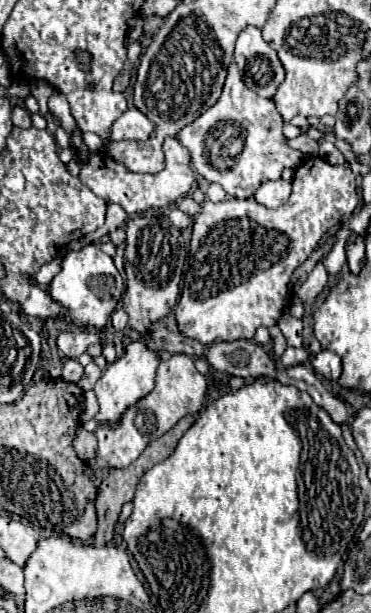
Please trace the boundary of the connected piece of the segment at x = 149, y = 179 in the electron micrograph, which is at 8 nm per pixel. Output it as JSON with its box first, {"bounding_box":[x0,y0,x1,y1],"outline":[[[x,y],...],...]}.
{"bounding_box":[71,128,193,216],"outline":[[[75,128],[71,138],[71,146],[75,148],[75,160],[81,166],[81,174],[79,180],[99,198],[103,198],[107,204],[115,202],[119,206],[123,206],[123,210],[131,216],[137,212],[145,212],[147,208],[163,208],[169,206],[173,202],[177,202],[179,198],[187,196],[189,190],[193,188],[193,170],[191,170],[191,156],[189,150],[177,140],[177,138],[165,138],[165,166],[161,172],[157,174],[137,174],[137,172],[129,172],[125,168],[125,164],[115,162],[105,150],[101,152],[91,152],[87,148],[87,144],[83,142],[81,130]]]}

